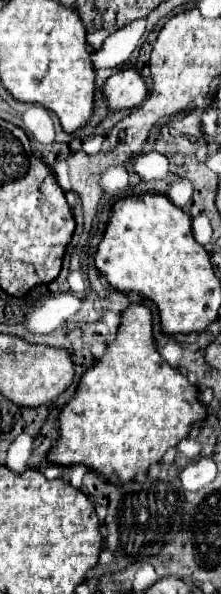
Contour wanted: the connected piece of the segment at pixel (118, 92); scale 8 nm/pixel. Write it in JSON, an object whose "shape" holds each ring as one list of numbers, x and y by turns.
{"shape":[[135,68,113,74,101,88,109,110,131,110,147,96,147,84]]}

